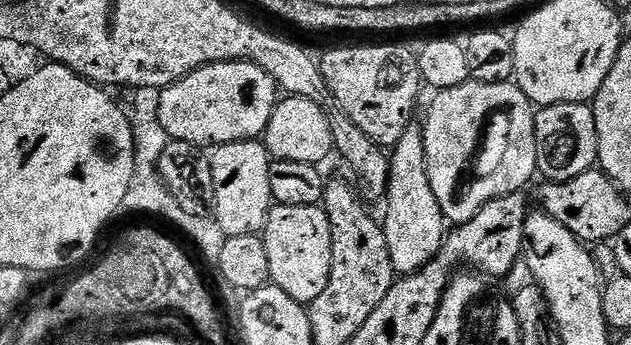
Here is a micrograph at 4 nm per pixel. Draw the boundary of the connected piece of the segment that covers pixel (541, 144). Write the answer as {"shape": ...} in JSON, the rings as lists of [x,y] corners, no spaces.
{"shape":[[[556,103],[534,114],[537,175],[550,183],[562,183],[594,170],[597,163],[595,113],[589,103]]]}

